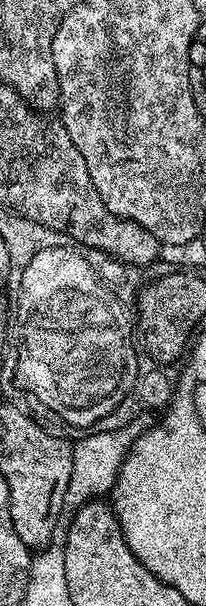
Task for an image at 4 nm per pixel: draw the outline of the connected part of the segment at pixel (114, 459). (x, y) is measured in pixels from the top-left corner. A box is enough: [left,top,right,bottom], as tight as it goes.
[63,414,152,513]

